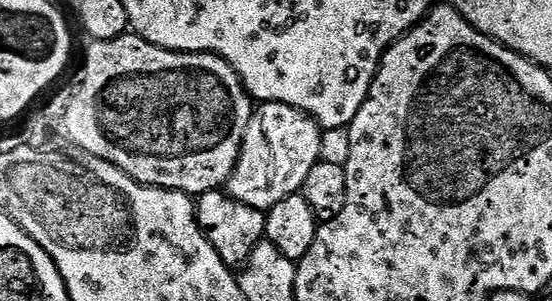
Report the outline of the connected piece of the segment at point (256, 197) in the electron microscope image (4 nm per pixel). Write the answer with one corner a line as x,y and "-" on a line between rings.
262,102
252,112
249,127
245,127
243,146
239,152
235,170
227,179
225,192
249,207
257,207
264,211
272,209
274,205
281,203
281,199
302,190
305,179
309,176
309,171
313,171
313,167
320,160
319,151
322,138
323,133
319,125
308,113
302,113
301,110
289,107
285,103

